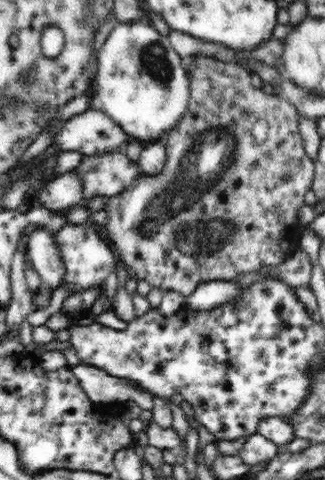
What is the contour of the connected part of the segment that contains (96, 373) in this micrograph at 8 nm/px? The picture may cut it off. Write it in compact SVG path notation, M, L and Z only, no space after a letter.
M81 363L72 366L72 371L86 395L95 403L111 406L114 401L133 400L142 410L153 408L154 395L130 378L111 376L102 368Z

